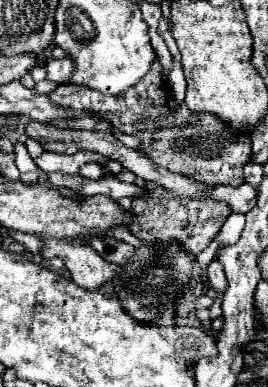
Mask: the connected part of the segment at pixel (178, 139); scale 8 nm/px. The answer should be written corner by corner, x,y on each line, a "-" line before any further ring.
156,62
138,84
118,96
104,96
86,86
60,84
50,94
50,100
68,108
82,109
92,116
96,114
120,132
140,138
140,152
148,154
158,166
206,184
242,184
242,168
250,160
250,138
242,134
238,140
230,140
226,124
220,126
216,116
190,114
184,104
176,104
160,72
162,68

